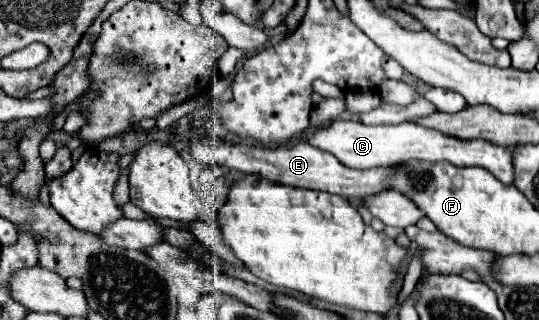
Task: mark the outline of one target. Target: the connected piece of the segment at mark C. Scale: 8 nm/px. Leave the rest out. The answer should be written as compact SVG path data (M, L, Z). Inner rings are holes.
M334 120L324 128L310 128L306 132L308 144L334 154L342 164L350 168L376 168L376 166L402 166L410 160L420 162L450 162L454 166L480 166L494 174L502 184L514 182L512 148L490 144L488 140L460 140L454 136L444 136L438 130L422 128L422 124L396 124L396 126L366 126L352 120Z

